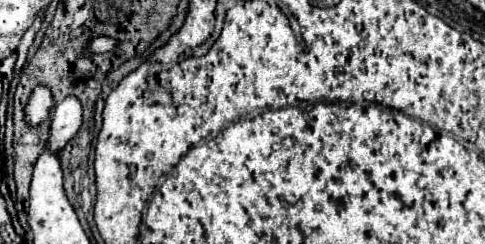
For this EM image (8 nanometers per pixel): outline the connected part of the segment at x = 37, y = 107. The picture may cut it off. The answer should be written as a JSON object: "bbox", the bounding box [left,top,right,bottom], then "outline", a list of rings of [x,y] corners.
{"bbox":[25,85,55,127],"outline":[[[35,85],[35,89],[29,95],[29,101],[25,105],[25,123],[29,127],[39,127],[43,125],[49,117],[51,117],[51,109],[53,109],[55,101],[51,95],[51,89],[45,85]]]}

